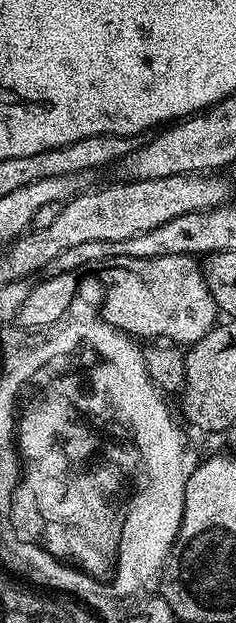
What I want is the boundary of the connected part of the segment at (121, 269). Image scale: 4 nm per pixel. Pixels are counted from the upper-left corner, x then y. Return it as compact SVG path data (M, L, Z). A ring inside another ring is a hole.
M113 256L110 260L104 261L100 265L101 271L100 283L107 289L107 308L109 306L109 314L107 313L108 323L116 326L120 332L127 332L134 338L142 338L141 336L149 336L145 338L160 338L165 342L172 342L178 346L192 346L198 344L218 323L219 309L213 300L213 295L209 292L209 284L205 281L205 273L200 263L191 256L160 256L159 258L127 258L126 256Z

